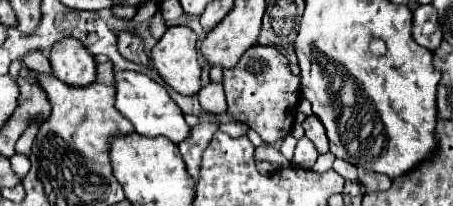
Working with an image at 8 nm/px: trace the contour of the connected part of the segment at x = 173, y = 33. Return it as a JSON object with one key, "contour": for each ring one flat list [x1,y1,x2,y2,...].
{"contour":[[168,27,164,37,152,49,152,63,166,85,180,95,200,91,200,73,196,53,196,33,188,27]]}

